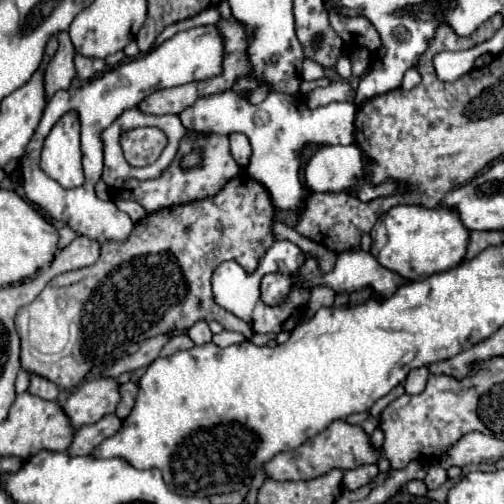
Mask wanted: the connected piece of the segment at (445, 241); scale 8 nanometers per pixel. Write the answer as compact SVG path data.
M396 205L384 213L384 227L388 231L388 243L378 251L376 259L410 281L448 271L456 267L466 253L468 229L464 229L454 211L444 207L424 209L416 205Z

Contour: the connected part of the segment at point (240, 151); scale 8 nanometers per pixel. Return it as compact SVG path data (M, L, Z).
M232 133L232 135L230 135L230 153L232 153L234 161L236 161L240 167L246 167L248 161L250 161L250 155L252 155L248 137L244 137L244 135L240 135L240 133Z

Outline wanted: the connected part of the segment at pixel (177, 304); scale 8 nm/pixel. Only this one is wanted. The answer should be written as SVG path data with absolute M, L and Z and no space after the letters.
M246 175L228 181L228 185L214 197L176 205L170 209L160 209L156 213L146 215L142 221L136 223L132 237L128 237L124 245L116 245L112 241L104 243L100 259L94 265L58 275L46 285L46 289L36 297L36 301L28 305L28 309L20 309L16 325L18 333L21 329L21 367L28 373L36 373L54 381L58 387L70 389L84 381L84 377L94 371L94 367L104 369L116 359L120 359L120 347L126 349L130 347L130 343L142 343L150 337L168 331L186 331L200 319L218 321L224 329L238 331L250 341L252 329L248 327L248 323L240 321L226 309L220 309L212 301L210 275L216 265L230 259L240 263L244 271L252 273L260 257L274 243L274 235L270 231L272 223L274 205L270 201L268 191L256 179L250 179Z

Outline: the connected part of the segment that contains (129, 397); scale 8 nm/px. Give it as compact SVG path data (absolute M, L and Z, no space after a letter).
M124 383L124 385L120 385L120 395L122 395L122 399L120 399L120 403L118 403L116 411L114 411L116 417L120 417L120 419L126 419L126 417L128 417L128 413L130 413L132 407L134 407L136 393L138 393L138 385L134 385L134 383Z

